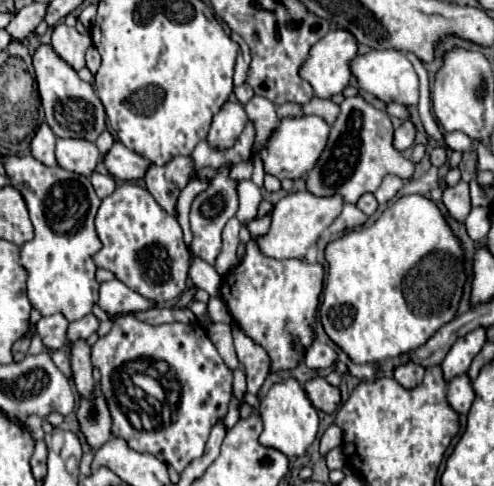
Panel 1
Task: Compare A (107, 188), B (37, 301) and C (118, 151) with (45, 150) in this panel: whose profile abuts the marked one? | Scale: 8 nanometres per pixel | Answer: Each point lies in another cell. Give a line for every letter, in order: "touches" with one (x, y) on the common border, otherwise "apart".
A: apart
B: touches (41, 161)
C: apart

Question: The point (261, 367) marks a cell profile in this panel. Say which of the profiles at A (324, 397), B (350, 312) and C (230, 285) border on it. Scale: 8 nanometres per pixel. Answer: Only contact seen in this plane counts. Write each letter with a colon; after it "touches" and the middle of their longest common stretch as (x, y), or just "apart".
A: apart
B: apart
C: touches (260, 344)

